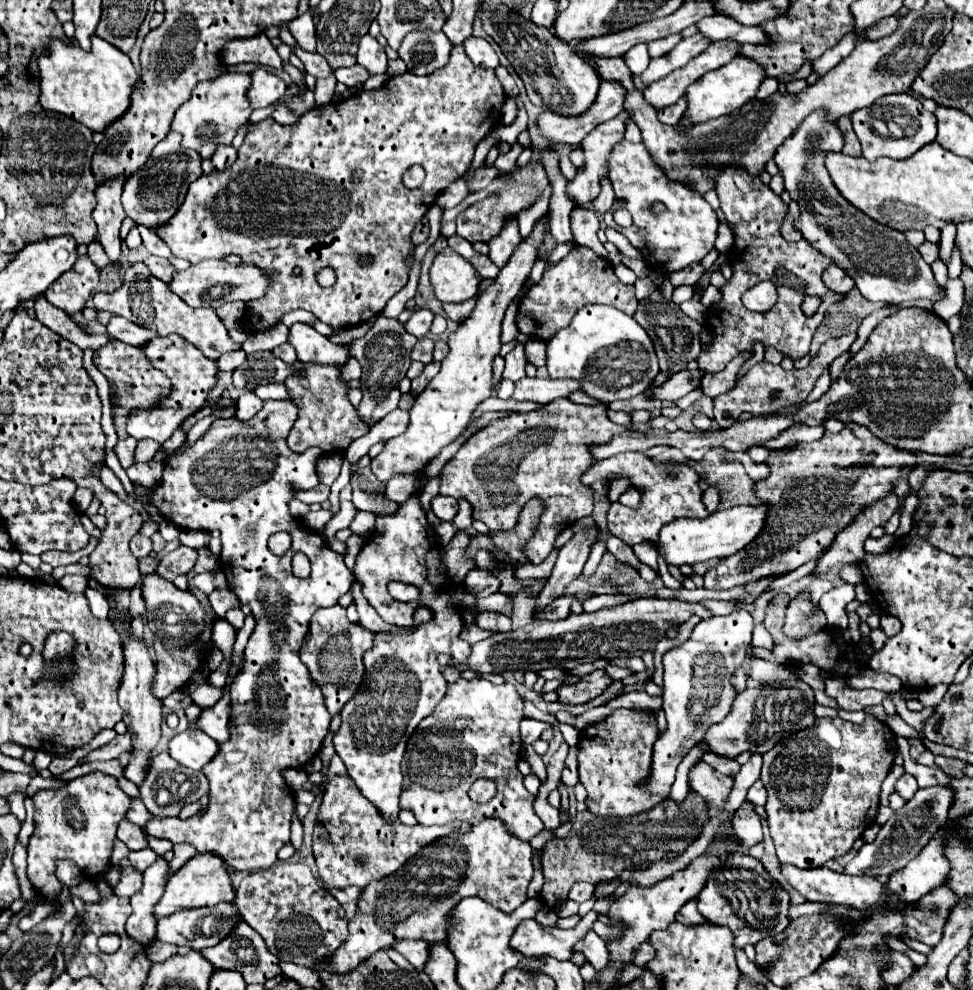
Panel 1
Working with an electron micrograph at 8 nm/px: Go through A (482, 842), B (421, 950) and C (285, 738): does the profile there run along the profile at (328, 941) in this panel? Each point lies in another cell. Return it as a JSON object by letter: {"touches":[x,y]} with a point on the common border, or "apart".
{"A":{"touches":[337,948]},"B":"apart","C":{"touches":[258,869]}}

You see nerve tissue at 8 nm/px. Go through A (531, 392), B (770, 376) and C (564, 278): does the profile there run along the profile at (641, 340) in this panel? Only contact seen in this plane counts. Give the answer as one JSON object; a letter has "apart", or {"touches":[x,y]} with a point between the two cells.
{"A":{"touches":[568,378]},"B":"apart","C":{"touches":[588,305]}}

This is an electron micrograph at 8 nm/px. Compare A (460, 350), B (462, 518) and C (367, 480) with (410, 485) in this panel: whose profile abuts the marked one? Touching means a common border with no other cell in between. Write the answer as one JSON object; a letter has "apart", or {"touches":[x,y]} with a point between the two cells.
{"A":{"touches":[402,473]},"B":"apart","C":{"touches":[387,498]}}

